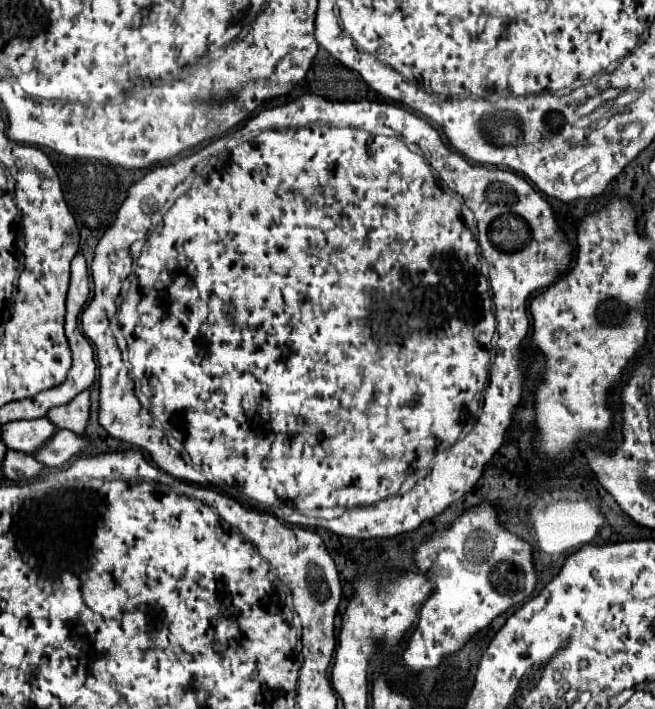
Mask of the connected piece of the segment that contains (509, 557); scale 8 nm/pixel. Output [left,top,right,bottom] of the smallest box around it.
[403,503,537,673]

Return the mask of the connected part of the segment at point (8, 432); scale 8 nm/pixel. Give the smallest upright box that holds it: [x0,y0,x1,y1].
[1,417,55,453]

